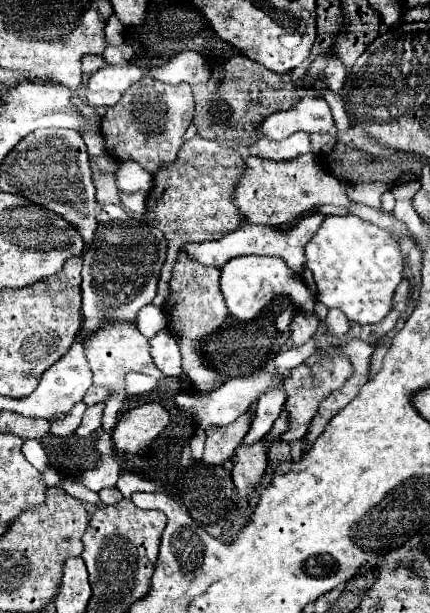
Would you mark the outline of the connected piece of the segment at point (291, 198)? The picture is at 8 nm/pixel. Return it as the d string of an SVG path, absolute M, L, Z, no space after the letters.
M307 153L307 155L301 155L291 161L271 161L271 159L247 155L243 159L243 163L245 163L245 167L243 167L243 173L241 173L235 189L233 189L231 201L237 209L241 209L247 223L281 227L281 225L297 221L303 213L309 213L317 207L335 205L335 207L349 209L351 215L357 215L377 227L383 227L395 235L407 237L407 225L397 221L397 217L393 217L391 213L351 201L347 197L347 185L337 181L333 175L327 175L319 167L315 153Z

